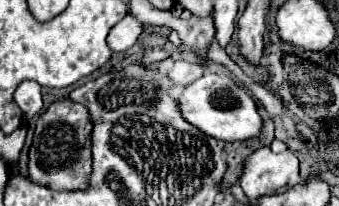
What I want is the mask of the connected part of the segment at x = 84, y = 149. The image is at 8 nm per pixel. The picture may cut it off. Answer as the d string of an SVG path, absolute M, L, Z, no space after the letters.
M71 100L53 102L37 120L33 146L29 150L29 178L53 190L81 190L91 174L91 118L83 104Z

